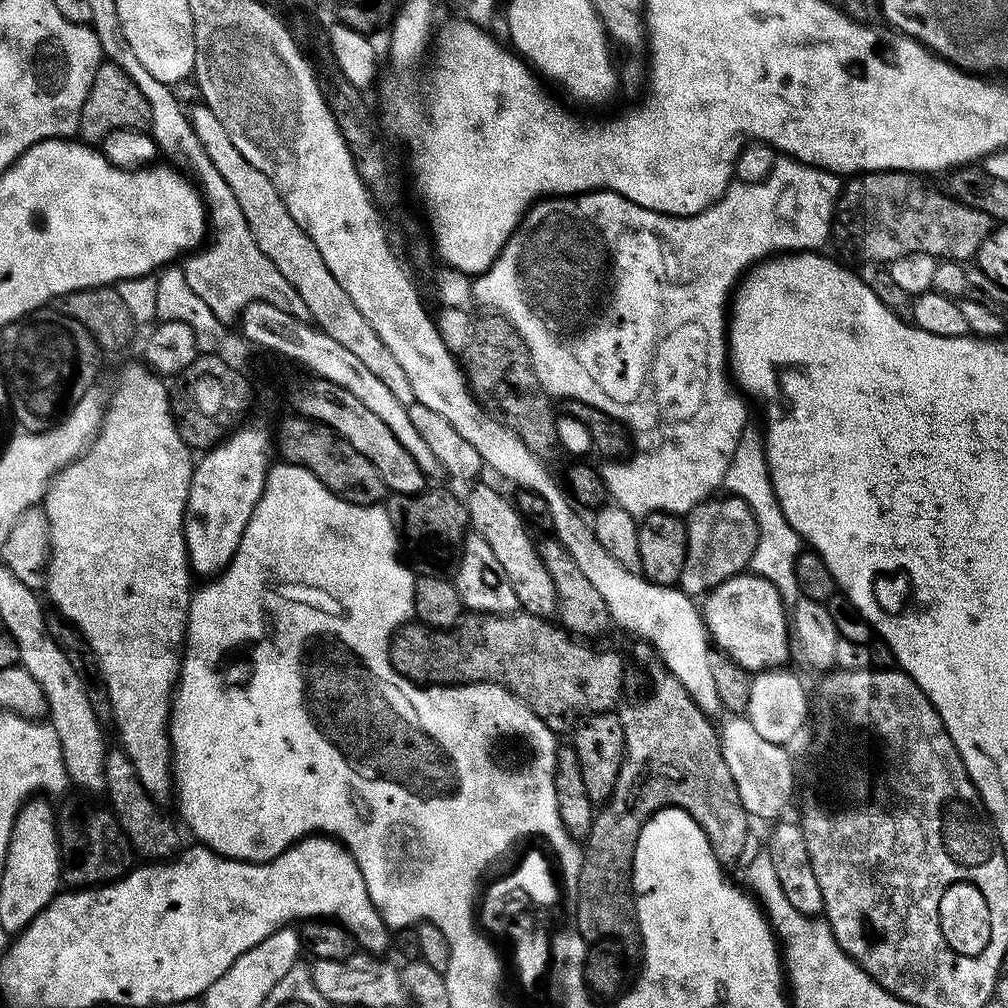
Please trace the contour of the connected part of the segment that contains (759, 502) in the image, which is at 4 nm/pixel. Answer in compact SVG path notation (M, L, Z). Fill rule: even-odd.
M747 426L742 430L722 488L725 493L737 496L739 500L748 503L756 519L759 541L752 555L751 571L757 576L766 577L779 590L785 605L791 606L800 596L797 586L796 562L802 551L802 541L800 535L794 530L794 526L790 526L784 509L781 508L774 494L774 486L768 473L768 463L764 453L764 438L761 429L756 428Z

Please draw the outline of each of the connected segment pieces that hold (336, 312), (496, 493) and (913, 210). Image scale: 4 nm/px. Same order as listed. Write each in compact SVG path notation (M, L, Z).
M202 102L197 104L198 106L190 108L188 112L192 129L197 134L198 140L202 142L207 156L214 162L215 169L222 174L222 178L226 179L226 184L230 186L235 198L238 199L243 217L250 226L258 248L270 258L274 266L278 268L278 272L290 282L293 292L298 293L302 298L305 311L313 317L310 318L317 327L356 355L390 389L400 404L408 407L415 403L412 384L408 381L406 373L398 365L390 349L378 337L374 328L370 326L370 322L366 321L364 315L354 307L348 294L330 274L314 242L294 222L272 182L263 172L249 164L248 160L234 147L214 112Z
M481 482L473 483L469 488L472 489L466 495L466 503L471 531L486 538L486 542L490 542L490 550L498 554L498 562L502 562L512 583L517 605L527 615L551 617L557 611L555 584L540 560L534 540L532 544L531 538L520 529L522 516L516 504L511 499L507 500L501 489L491 489Z
M861 172L853 175L852 180L843 185L840 189L840 199L836 201L836 211L834 213L835 223L838 228L841 228L846 235L852 239L852 244L865 256L868 260L885 260L885 262L891 262L901 254L911 254L917 252L918 254L926 254L927 256L936 257L937 261L959 261L967 262L971 261L978 254L978 250L982 246L982 242L986 242L986 238L991 234L994 221L990 214L986 214L982 210L978 210L974 206L966 206L961 200L957 200L955 196L949 194L947 191L941 190L941 192L935 192L932 188L927 188L923 184L919 175L910 172Z

